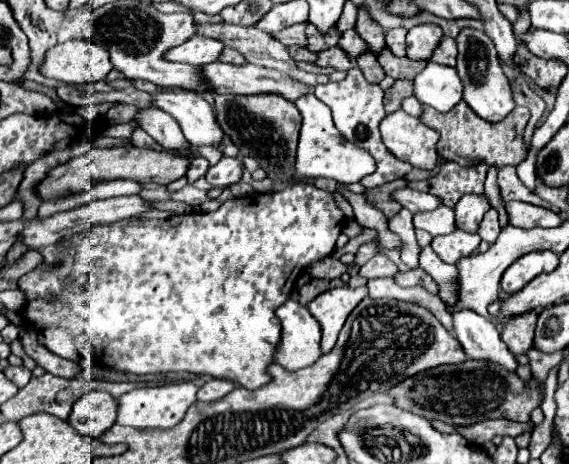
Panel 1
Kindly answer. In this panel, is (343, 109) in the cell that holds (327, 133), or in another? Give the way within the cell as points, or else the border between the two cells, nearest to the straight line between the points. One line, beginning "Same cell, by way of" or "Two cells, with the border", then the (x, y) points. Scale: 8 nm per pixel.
Two cells, with the border (312, 91), (316, 97), (319, 97), (331, 109), (334, 125), (342, 134), (342, 137), (370, 153), (375, 161)

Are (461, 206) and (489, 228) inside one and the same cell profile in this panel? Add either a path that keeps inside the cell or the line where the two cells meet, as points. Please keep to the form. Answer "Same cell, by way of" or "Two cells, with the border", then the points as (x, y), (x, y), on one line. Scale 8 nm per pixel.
Two cells, with the border (478, 234), (480, 223), (482, 222), (484, 215), (488, 212), (488, 209), (490, 209), (491, 206)

